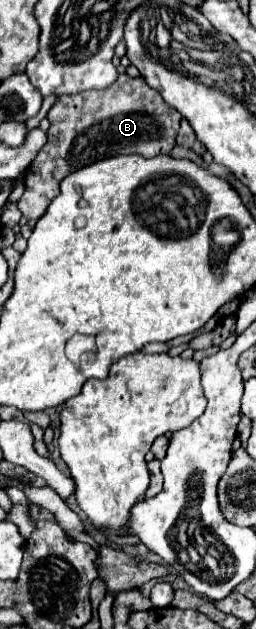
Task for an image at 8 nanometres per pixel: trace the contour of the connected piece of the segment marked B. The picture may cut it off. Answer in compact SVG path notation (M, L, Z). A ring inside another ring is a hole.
M121 74L107 90L87 90L79 94L61 96L49 110L49 144L25 174L25 194L19 200L19 210L27 220L39 220L49 202L59 194L59 182L71 172L119 154L141 154L153 158L169 154L175 146L181 114L171 108L157 90L139 78Z

